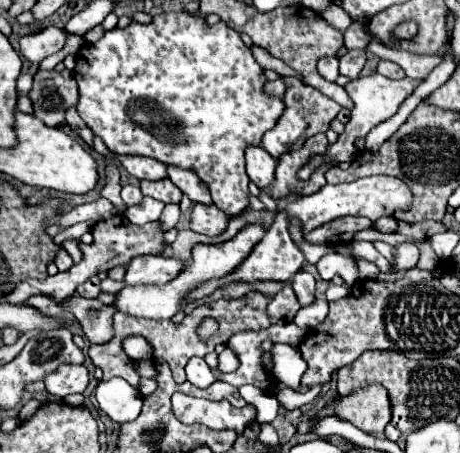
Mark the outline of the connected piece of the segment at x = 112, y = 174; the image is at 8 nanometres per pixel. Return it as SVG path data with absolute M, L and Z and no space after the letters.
M111 163L105 169L105 187L101 189L101 195L111 201L116 207L119 207L119 209L125 210L126 207L121 199L120 192L119 169L117 169L117 165Z

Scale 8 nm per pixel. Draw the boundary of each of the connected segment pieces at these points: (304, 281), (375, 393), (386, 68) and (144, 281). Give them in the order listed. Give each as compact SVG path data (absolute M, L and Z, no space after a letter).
M299 271L293 281L291 281L291 287L301 303L301 307L307 307L315 301L315 277L305 273L305 271Z
M383 387L359 389L351 393L351 397L341 397L341 401L329 403L317 417L327 417L327 415L347 419L361 431L379 435L391 421L387 391Z
M379 61L377 73L385 75L389 79L403 79L405 77L405 71L397 63L393 63L393 61Z
M143 255L135 257L127 265L127 273L123 277L125 285L163 285L177 277L183 269L183 263L163 255Z

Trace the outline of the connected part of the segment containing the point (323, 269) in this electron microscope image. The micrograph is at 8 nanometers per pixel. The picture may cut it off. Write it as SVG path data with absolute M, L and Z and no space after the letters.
M327 253L327 255L323 255L319 259L319 263L317 263L317 271L319 271L321 279L325 279L325 281L333 279L335 275L341 275L349 287L357 281L355 259L339 255L339 253Z

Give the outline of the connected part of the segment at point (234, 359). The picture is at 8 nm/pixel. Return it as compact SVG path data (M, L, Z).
M225 347L225 351L219 355L219 365L217 369L223 373L231 373L239 367L239 357L235 355L235 351L231 351L229 347Z

